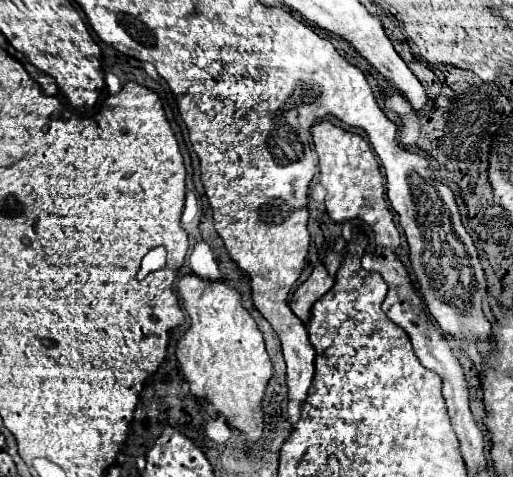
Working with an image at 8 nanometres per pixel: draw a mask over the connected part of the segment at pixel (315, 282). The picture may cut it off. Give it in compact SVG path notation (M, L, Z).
M323 264L315 266L313 274L309 276L309 280L303 282L303 284L297 288L297 292L293 294L293 300L291 300L291 304L289 304L291 310L293 310L293 314L299 316L301 322L309 324L313 304L315 304L323 294L327 294L331 288L333 288L333 278L327 274L325 266L323 266Z

